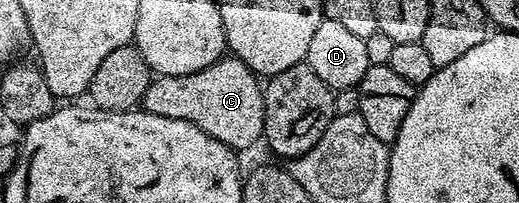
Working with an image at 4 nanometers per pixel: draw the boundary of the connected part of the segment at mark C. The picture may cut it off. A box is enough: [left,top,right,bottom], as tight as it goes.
[140,54,265,150]

